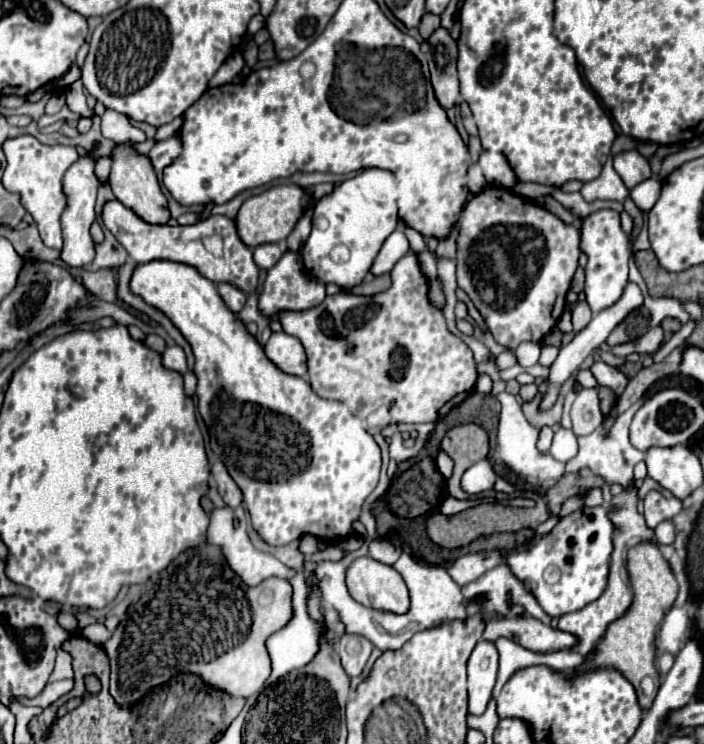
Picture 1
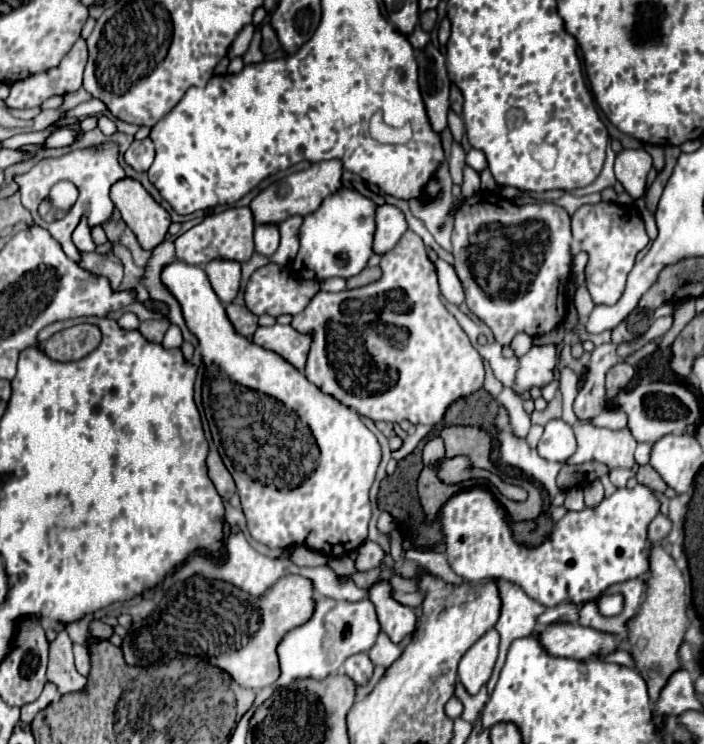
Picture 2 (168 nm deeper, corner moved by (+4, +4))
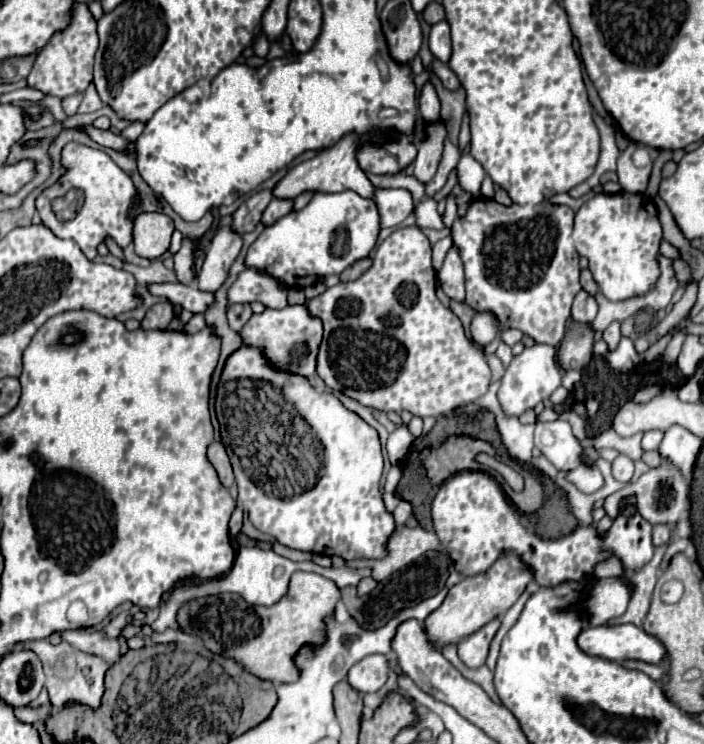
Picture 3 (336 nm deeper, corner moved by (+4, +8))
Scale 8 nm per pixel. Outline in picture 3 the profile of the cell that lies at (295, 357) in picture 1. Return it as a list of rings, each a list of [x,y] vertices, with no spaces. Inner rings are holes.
[[[288,304],[282,310],[266,308],[262,314],[252,314],[238,334],[246,346],[260,348],[264,358],[276,370],[300,374],[304,378],[312,378],[316,374],[316,356],[322,342],[322,320],[314,318],[310,310],[306,310],[306,304]]]

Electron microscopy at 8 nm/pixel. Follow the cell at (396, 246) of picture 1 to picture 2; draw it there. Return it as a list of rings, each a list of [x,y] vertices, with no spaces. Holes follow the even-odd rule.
[[[390,204],[378,206],[378,210],[376,210],[374,254],[378,254],[378,256],[388,254],[398,244],[398,240],[402,238],[402,234],[406,230],[408,230],[408,226],[406,226],[404,214],[398,208],[394,208]]]

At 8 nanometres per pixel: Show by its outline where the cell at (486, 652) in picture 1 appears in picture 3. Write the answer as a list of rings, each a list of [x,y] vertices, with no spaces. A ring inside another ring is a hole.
[[[494,618],[486,626],[478,628],[474,634],[470,634],[458,642],[458,656],[466,666],[478,668],[486,662],[488,646],[490,646],[490,640],[494,638],[498,626],[500,626],[500,620]]]

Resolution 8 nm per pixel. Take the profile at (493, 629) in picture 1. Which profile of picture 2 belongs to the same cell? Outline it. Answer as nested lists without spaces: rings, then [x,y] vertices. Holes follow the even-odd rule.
[[[554,622],[538,634],[540,646],[550,656],[588,660],[598,654],[614,652],[616,638],[612,634],[584,628],[576,622]]]

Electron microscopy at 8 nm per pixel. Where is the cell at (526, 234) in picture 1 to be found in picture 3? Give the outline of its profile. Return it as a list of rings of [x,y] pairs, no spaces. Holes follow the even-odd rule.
[[[488,198],[472,202],[464,218],[452,226],[466,274],[466,304],[492,312],[500,328],[518,328],[536,344],[558,346],[574,296],[580,292],[580,254],[572,244],[574,212],[568,206],[540,202],[536,206],[502,206]]]

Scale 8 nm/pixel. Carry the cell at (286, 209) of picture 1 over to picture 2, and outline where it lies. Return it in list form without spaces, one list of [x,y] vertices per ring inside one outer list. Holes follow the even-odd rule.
[[[326,160],[326,162],[318,162],[312,164],[312,168],[302,170],[302,172],[294,172],[274,184],[270,184],[266,190],[262,190],[252,202],[250,202],[250,210],[254,216],[256,224],[280,224],[290,216],[306,216],[310,212],[314,212],[322,200],[326,196],[330,196],[332,192],[338,190],[340,186],[340,176],[342,176],[342,164],[340,160]]]

